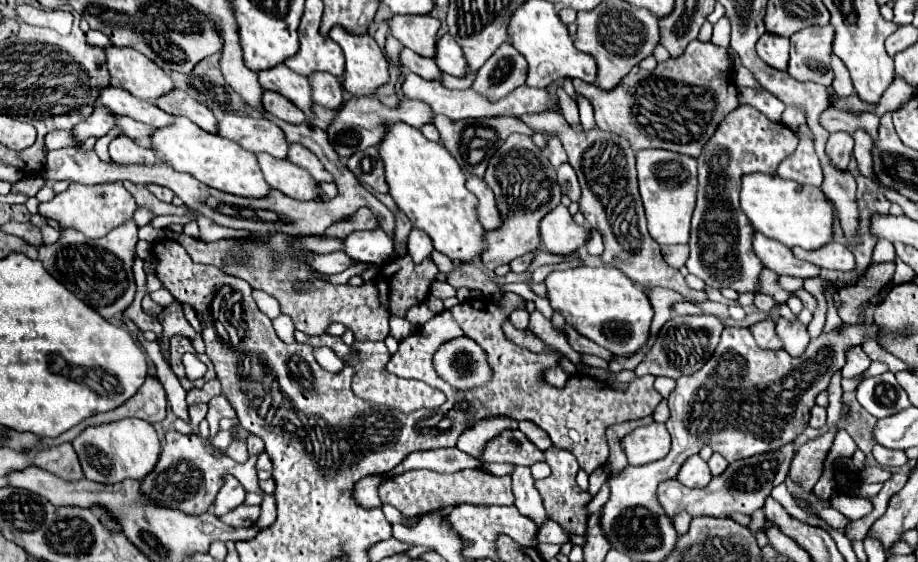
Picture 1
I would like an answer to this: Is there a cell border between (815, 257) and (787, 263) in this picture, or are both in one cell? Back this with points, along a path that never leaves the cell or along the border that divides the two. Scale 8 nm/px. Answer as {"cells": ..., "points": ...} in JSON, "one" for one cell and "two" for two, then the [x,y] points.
{"cells":"two","points":[[791,248],[794,257],[797,257],[802,261],[807,261],[808,263],[813,263],[814,265],[817,265],[821,268]]}

